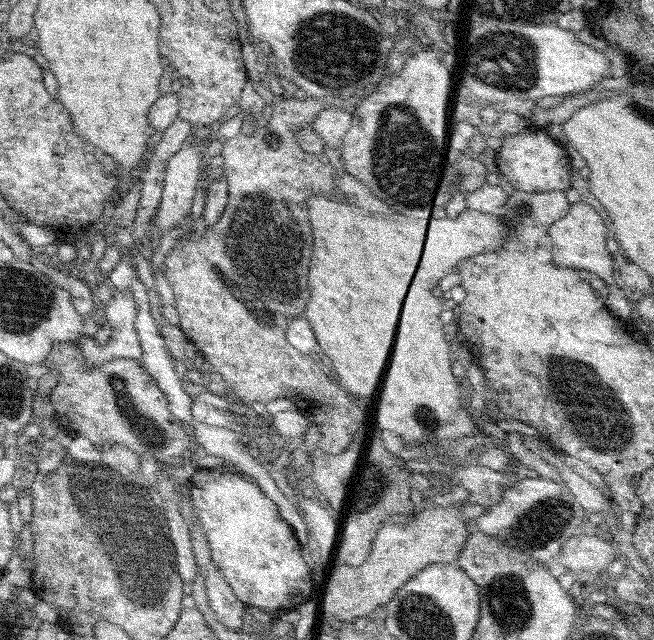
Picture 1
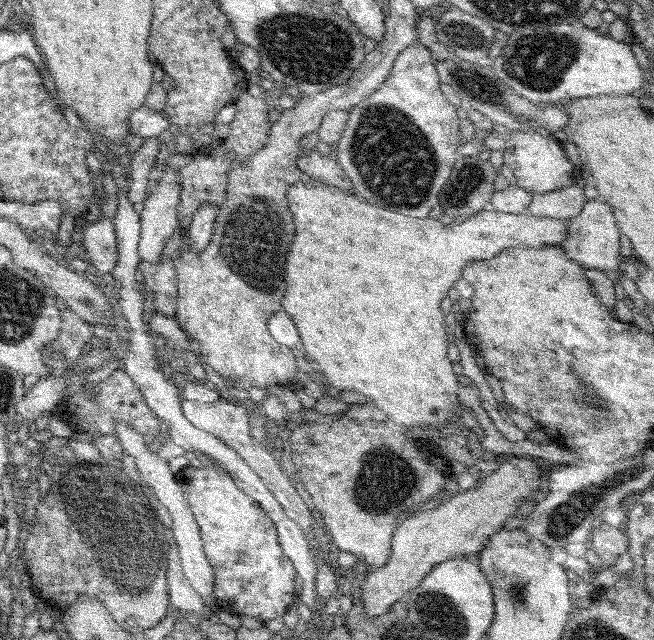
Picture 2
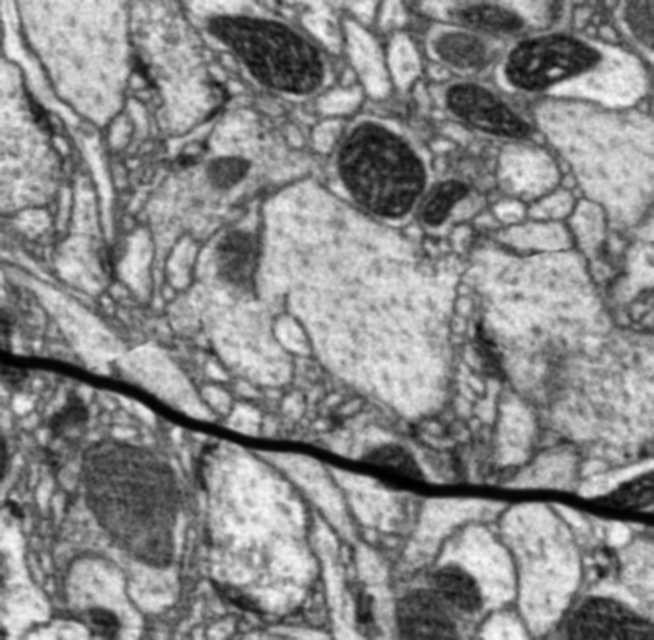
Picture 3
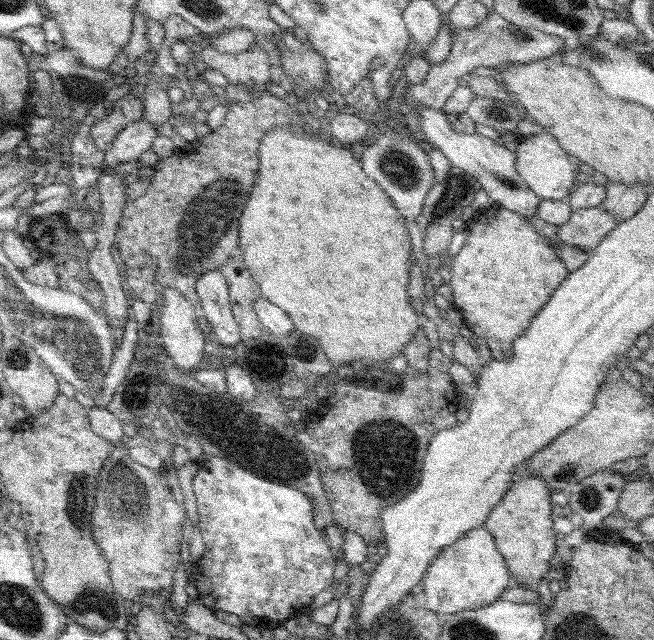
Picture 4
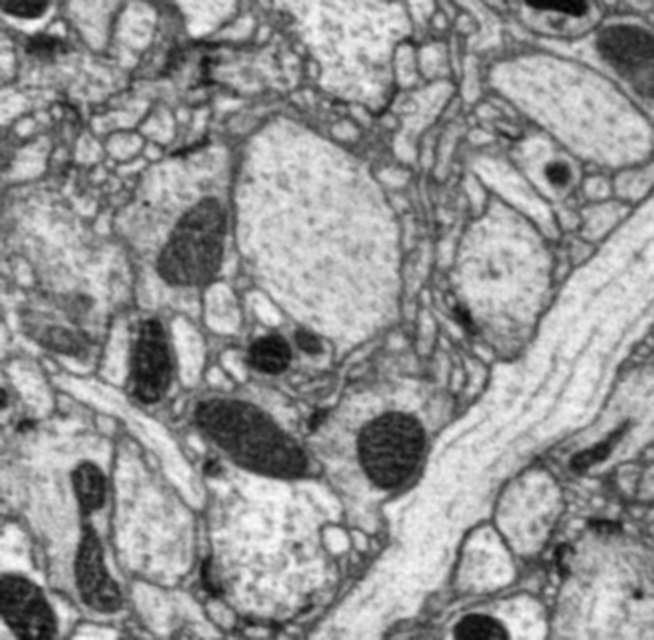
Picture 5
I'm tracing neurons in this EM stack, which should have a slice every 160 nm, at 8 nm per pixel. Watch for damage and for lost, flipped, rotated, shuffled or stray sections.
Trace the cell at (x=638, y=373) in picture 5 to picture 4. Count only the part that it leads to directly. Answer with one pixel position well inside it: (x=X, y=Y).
(x=624, y=425)

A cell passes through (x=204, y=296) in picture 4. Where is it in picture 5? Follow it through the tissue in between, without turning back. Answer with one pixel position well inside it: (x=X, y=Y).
(x=222, y=313)

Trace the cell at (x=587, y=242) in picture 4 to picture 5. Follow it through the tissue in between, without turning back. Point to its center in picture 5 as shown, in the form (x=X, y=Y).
(x=600, y=219)

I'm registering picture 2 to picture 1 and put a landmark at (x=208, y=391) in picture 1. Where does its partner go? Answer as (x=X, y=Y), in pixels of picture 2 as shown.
(x=196, y=389)

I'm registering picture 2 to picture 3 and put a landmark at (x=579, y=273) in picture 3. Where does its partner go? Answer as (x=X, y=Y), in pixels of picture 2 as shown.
(x=566, y=272)

